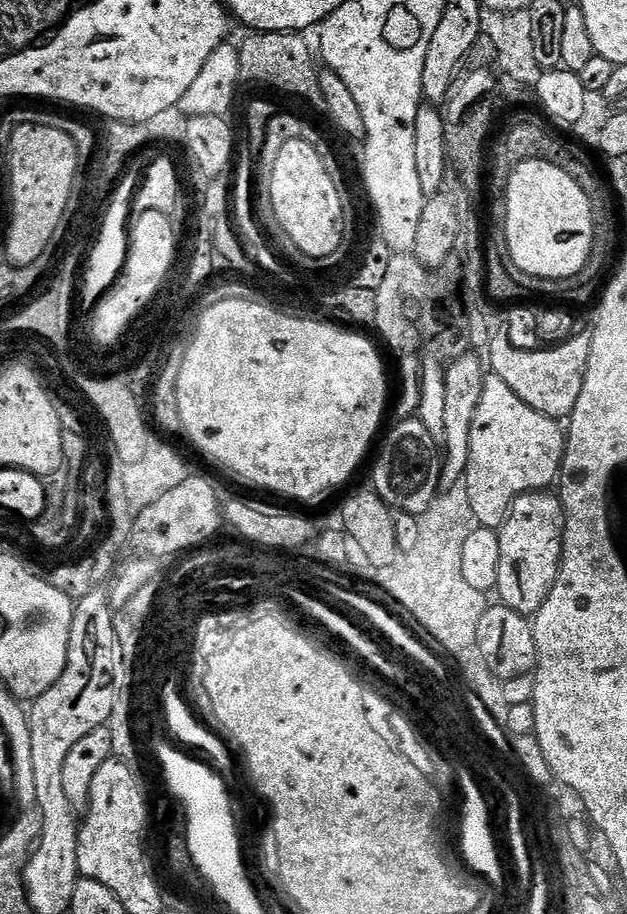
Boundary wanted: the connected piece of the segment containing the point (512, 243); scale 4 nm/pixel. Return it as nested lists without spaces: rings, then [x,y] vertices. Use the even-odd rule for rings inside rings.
[[[541,160],[522,162],[522,166],[515,168],[512,171],[512,177],[508,179],[508,198],[502,205],[502,211],[504,211],[504,236],[508,239],[508,252],[512,255],[511,263],[519,272],[523,272],[526,276],[535,276],[537,280],[557,280],[558,278],[570,278],[574,274],[578,274],[578,270],[582,270],[582,266],[586,266],[592,253],[592,244],[596,241],[592,207],[586,194],[582,194],[582,186],[578,186],[578,182],[574,182],[574,178],[570,178],[570,174],[566,174],[566,170],[558,170],[558,166],[550,166],[550,162]]]

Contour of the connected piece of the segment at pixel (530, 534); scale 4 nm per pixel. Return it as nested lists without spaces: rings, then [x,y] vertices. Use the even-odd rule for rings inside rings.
[[[548,490],[527,492],[522,494],[508,508],[508,514],[500,525],[500,546],[502,551],[498,557],[498,582],[494,592],[499,603],[505,604],[510,610],[520,612],[529,618],[546,602],[556,575],[560,573],[560,556],[564,552],[564,507],[560,505],[559,495]]]

